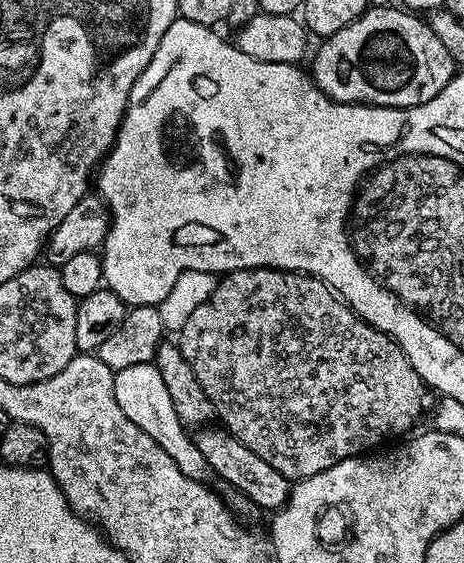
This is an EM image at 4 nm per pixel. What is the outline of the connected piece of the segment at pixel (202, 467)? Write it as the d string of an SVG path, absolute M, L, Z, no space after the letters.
M154 363L137 365L125 371L115 372L114 390L116 401L120 403L120 411L140 427L156 442L186 475L203 483L211 480L210 464L200 455L200 447L196 447L193 436L188 432L187 426L183 425L180 415L176 415L173 401L168 395L167 384Z

